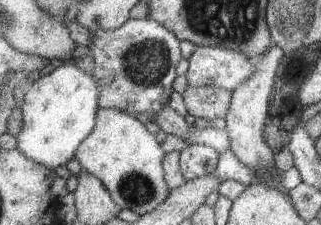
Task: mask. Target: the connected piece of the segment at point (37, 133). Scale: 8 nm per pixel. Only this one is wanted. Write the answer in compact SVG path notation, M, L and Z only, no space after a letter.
M72 61L63 62L49 74L34 82L22 104L25 125L16 136L16 148L26 158L55 169L66 166L76 157L78 147L93 133L97 125L97 112L100 108L100 89L92 72L73 66Z

